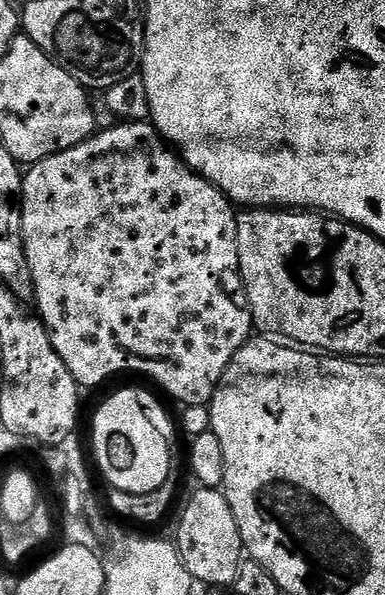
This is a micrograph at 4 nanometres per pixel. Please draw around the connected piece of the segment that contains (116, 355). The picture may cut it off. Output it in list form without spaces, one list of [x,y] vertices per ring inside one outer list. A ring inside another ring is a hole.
[[[125,121],[108,130],[99,130],[78,143],[78,147],[70,147],[37,161],[25,172],[22,239],[26,247],[26,259],[30,263],[30,275],[34,275],[34,305],[40,320],[48,328],[54,351],[62,355],[62,363],[66,363],[77,385],[100,385],[115,373],[145,373],[153,377],[174,400],[180,401],[181,406],[208,405],[211,402],[226,367],[254,333],[248,292],[240,277],[236,214],[237,210],[224,192],[214,188],[206,178],[193,173],[180,154],[161,137],[155,125],[148,121]]]

